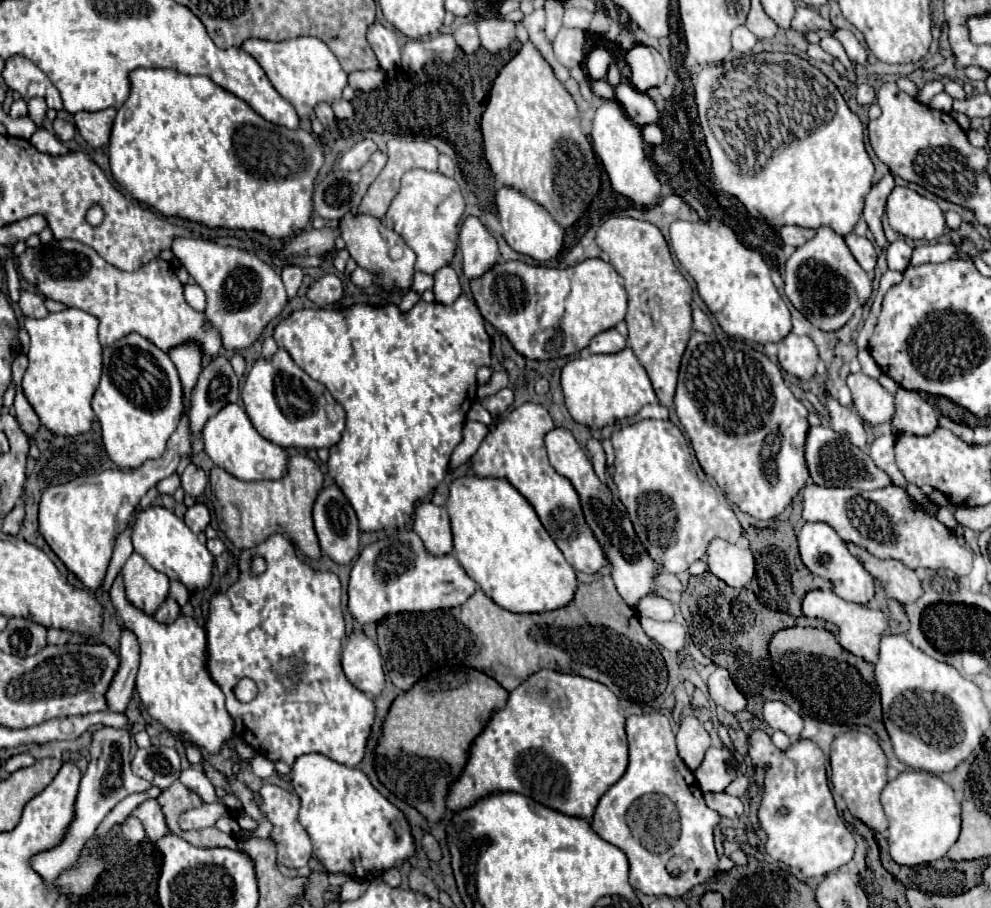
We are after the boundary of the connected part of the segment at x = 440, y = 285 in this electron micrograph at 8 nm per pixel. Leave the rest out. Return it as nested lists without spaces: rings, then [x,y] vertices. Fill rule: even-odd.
[[[446,265],[434,273],[434,289],[432,291],[436,295],[436,301],[444,303],[444,305],[454,303],[460,297],[462,289],[458,283],[458,275],[450,265]]]

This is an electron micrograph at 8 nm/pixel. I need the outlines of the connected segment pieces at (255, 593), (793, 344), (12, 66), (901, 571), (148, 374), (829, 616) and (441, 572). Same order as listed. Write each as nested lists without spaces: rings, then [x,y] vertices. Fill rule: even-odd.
[[[272,533],[264,543],[244,549],[238,557],[238,569],[238,581],[228,587],[228,591],[216,591],[212,595],[206,621],[206,669],[226,695],[226,711],[234,719],[236,737],[270,761],[292,765],[294,759],[304,753],[322,753],[342,765],[358,765],[364,755],[376,707],[370,695],[356,689],[340,667],[340,645],[346,633],[340,605],[340,579],[330,571],[314,571],[302,563],[296,557],[292,541],[280,533]],[[252,555],[262,555],[266,559],[268,573],[258,577],[250,575]],[[298,665],[314,667],[316,681],[302,683]],[[244,677],[252,679],[258,687],[258,695],[250,703],[240,703],[234,697],[234,685]]]
[[[788,333],[778,343],[778,361],[786,373],[798,379],[810,379],[816,373],[820,357],[810,337]]]
[[[16,55],[12,59],[6,61],[6,67],[2,71],[4,83],[18,91],[24,99],[32,99],[32,97],[44,97],[48,107],[60,111],[62,109],[62,99],[60,93],[56,91],[56,87],[52,87],[50,79],[28,59]]]
[[[848,543],[848,551],[866,567],[866,571],[876,577],[886,595],[904,603],[912,603],[922,595],[920,579],[916,577],[916,571],[908,569],[898,559],[878,559],[872,553],[868,553],[864,547],[858,547],[854,543]]]
[[[130,333],[104,349],[102,379],[92,401],[92,409],[102,425],[102,441],[106,453],[118,467],[120,461],[134,461],[136,465],[142,465],[142,461],[158,459],[166,449],[168,437],[176,431],[176,425],[184,409],[178,371],[170,361],[170,357],[162,349],[158,349],[152,341],[148,341],[138,333]]]
[[[814,589],[814,591],[806,593],[806,597],[802,601],[802,613],[806,617],[820,617],[820,619],[836,623],[838,625],[838,641],[840,641],[840,645],[846,651],[850,651],[852,655],[862,657],[862,659],[866,659],[870,663],[876,663],[880,637],[888,629],[888,619],[880,609],[870,609],[866,605],[860,605],[860,603],[848,603],[848,601],[840,599],[834,591]]]
[[[394,529],[386,537],[370,543],[362,549],[358,561],[350,573],[348,585],[348,611],[356,617],[360,625],[372,623],[376,625],[382,615],[398,613],[398,611],[434,611],[434,609],[450,609],[462,605],[476,591],[476,583],[466,575],[452,553],[432,555],[426,551],[422,539],[412,529]]]

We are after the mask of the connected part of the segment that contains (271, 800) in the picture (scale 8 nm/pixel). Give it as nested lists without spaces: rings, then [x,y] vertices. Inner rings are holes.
[[[264,785],[260,789],[260,799],[262,799],[260,809],[268,815],[268,819],[274,825],[272,839],[278,845],[278,861],[284,863],[286,867],[304,867],[304,865],[308,865],[308,861],[312,857],[312,843],[310,843],[308,833],[304,831],[304,827],[298,821],[300,799],[294,793],[284,791],[282,787],[276,787],[276,785]]]

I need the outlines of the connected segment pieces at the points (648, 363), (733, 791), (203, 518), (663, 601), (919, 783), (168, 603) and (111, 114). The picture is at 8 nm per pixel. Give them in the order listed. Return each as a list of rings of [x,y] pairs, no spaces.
[[[610,217],[596,233],[598,247],[608,253],[610,263],[624,279],[628,293],[628,341],[646,369],[660,405],[674,405],[674,389],[680,359],[692,333],[692,287],[676,269],[668,243],[660,229],[648,221],[632,217]]]
[[[738,776],[732,783],[730,783],[730,787],[726,789],[726,793],[740,797],[740,795],[744,795],[747,792],[748,788],[748,779],[745,776]]]
[[[196,503],[196,505],[188,507],[188,511],[186,511],[186,515],[184,515],[184,521],[186,521],[186,525],[188,525],[194,533],[200,533],[200,531],[204,531],[204,529],[208,527],[208,523],[210,523],[210,511],[208,511],[206,505]]]
[[[648,595],[640,601],[638,613],[646,615],[650,619],[656,619],[656,621],[672,621],[674,605],[670,599],[662,597],[662,595]]]
[[[904,771],[888,781],[882,791],[882,805],[888,817],[890,855],[898,865],[930,863],[946,855],[960,833],[960,803],[954,791],[938,775],[926,771]]]
[[[168,595],[166,601],[164,601],[164,603],[158,607],[158,611],[154,613],[154,619],[156,619],[156,621],[162,621],[162,623],[170,623],[170,621],[174,621],[178,615],[180,615],[180,605]]]
[[[102,109],[102,111],[80,111],[74,115],[74,123],[76,129],[80,131],[80,135],[92,145],[92,147],[102,147],[108,143],[110,139],[110,129],[112,129],[112,121],[116,117],[116,109]]]

